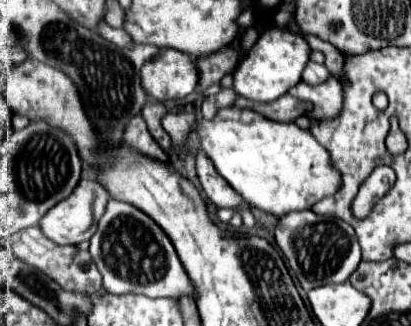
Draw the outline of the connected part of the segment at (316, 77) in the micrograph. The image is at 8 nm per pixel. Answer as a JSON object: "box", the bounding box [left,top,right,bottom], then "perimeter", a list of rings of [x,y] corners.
{"box":[302,62,328,84],"perimeter":[[[310,62],[310,64],[306,66],[304,74],[302,74],[302,80],[308,82],[308,84],[320,84],[320,82],[324,82],[326,78],[328,78],[328,70],[326,70],[326,66],[316,64],[316,62]]]}

